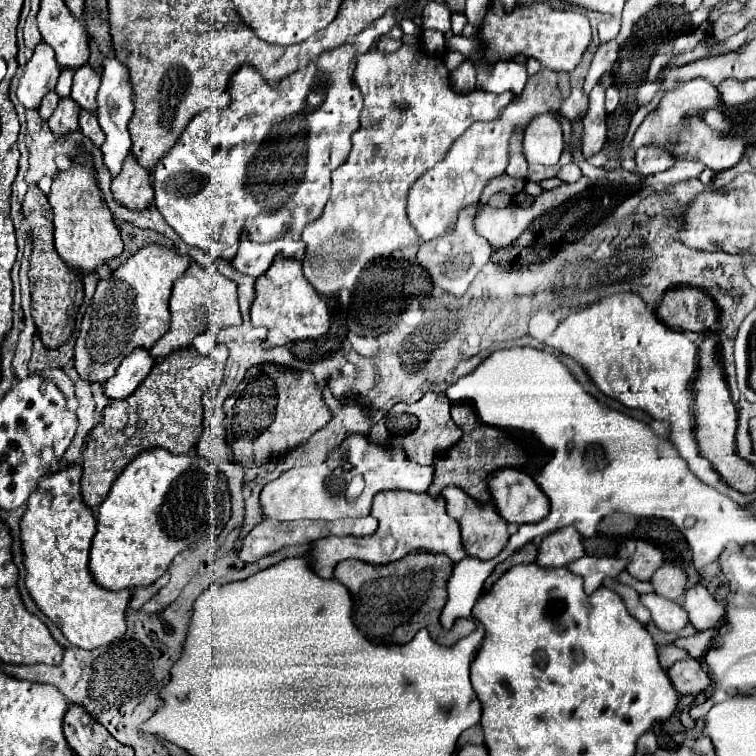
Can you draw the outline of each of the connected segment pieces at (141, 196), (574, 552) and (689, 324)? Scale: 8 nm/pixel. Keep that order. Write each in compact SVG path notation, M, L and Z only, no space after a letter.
M132 152L126 156L120 174L112 180L112 194L120 204L136 210L154 204L150 172L138 164Z
M562 528L540 542L536 564L540 568L566 568L570 562L584 556L582 538L574 528Z
M678 286L664 294L660 306L656 308L656 316L666 326L676 330L706 332L716 326L718 308L702 288Z

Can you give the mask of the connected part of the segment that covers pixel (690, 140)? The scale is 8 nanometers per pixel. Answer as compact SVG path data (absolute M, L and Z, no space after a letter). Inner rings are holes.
M694 78L686 84L682 84L678 90L668 92L662 96L658 110L644 118L644 122L638 126L638 130L631 141L631 148L637 150L640 146L654 144L664 150L668 150L674 156L688 156L694 158L708 168L720 172L728 170L738 164L738 160L744 154L744 142L734 136L726 136L714 128L710 128L702 118L700 112L706 108L716 108L720 102L720 96L716 92L716 86L710 84L704 78Z

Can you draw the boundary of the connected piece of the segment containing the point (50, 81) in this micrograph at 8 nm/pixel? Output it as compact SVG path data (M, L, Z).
M40 42L34 50L34 56L24 68L20 86L16 90L18 100L24 104L24 108L38 108L42 96L54 90L58 76L60 76L60 66L56 64L56 56L52 48Z

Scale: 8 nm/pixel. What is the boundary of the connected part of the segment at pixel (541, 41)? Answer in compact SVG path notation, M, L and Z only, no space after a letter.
M490 2L480 36L486 46L486 58L492 62L510 60L512 56L522 54L536 58L542 68L570 72L582 60L582 54L590 44L590 22L580 12L554 10L550 4L542 2L532 2L530 8L518 4L512 14L506 14L500 2Z

